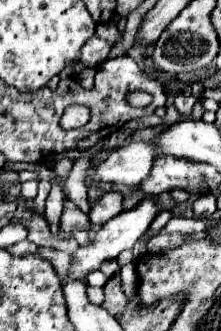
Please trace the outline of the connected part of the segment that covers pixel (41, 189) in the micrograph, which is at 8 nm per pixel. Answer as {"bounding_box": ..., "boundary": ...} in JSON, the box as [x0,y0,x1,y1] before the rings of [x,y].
{"bounding_box":[34,179,51,214],"boundary":[[[42,179],[38,184],[38,193],[34,199],[34,204],[36,206],[36,213],[42,214],[45,209],[45,201],[49,195],[51,189],[51,182],[49,179]]]}

